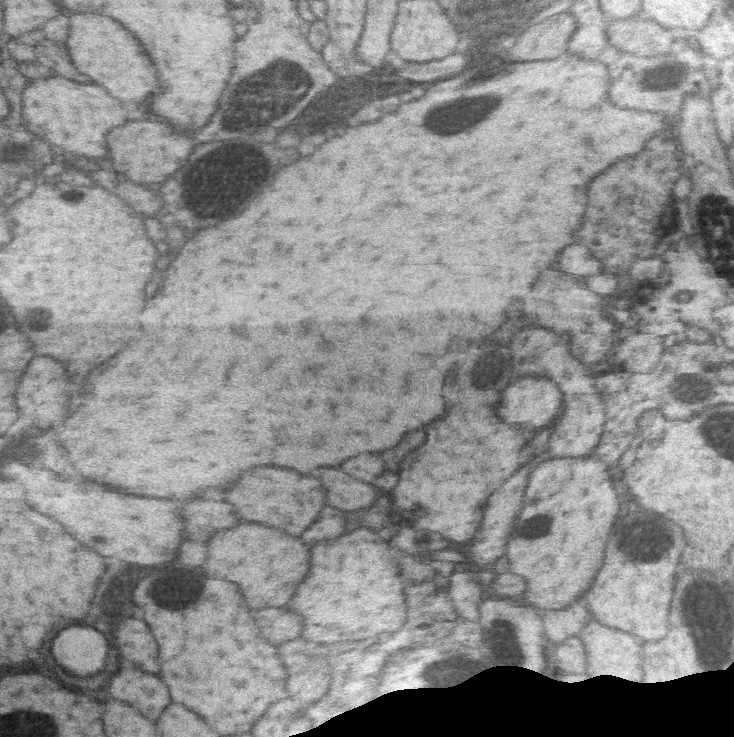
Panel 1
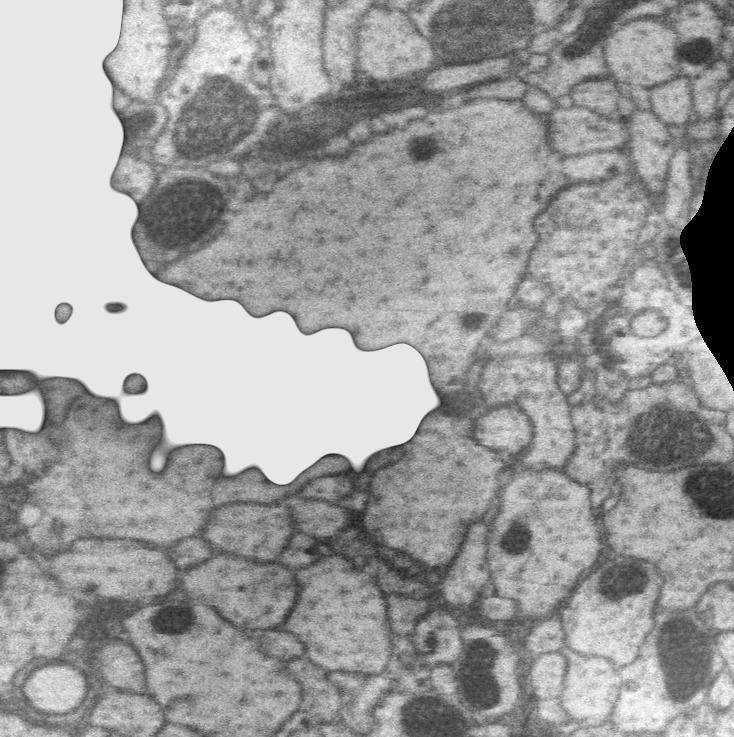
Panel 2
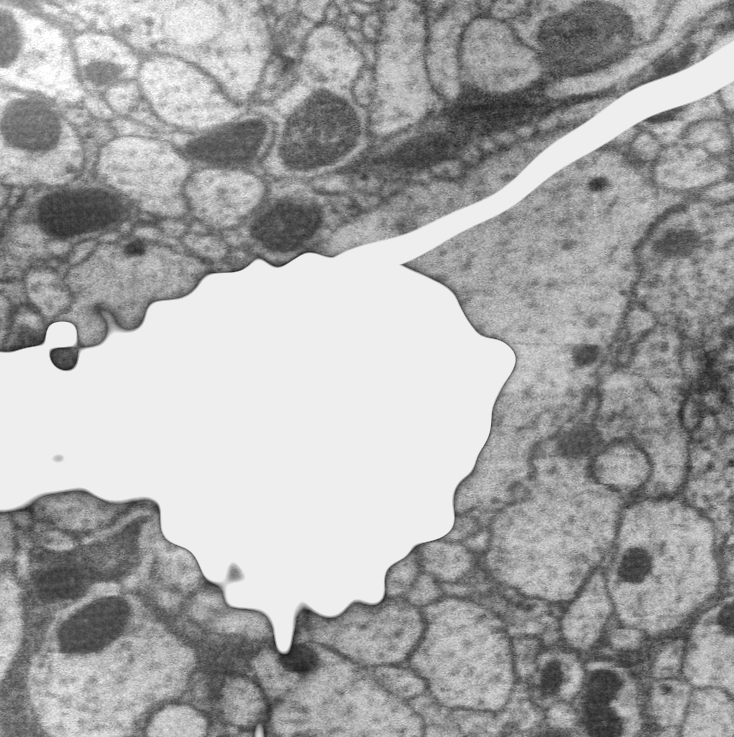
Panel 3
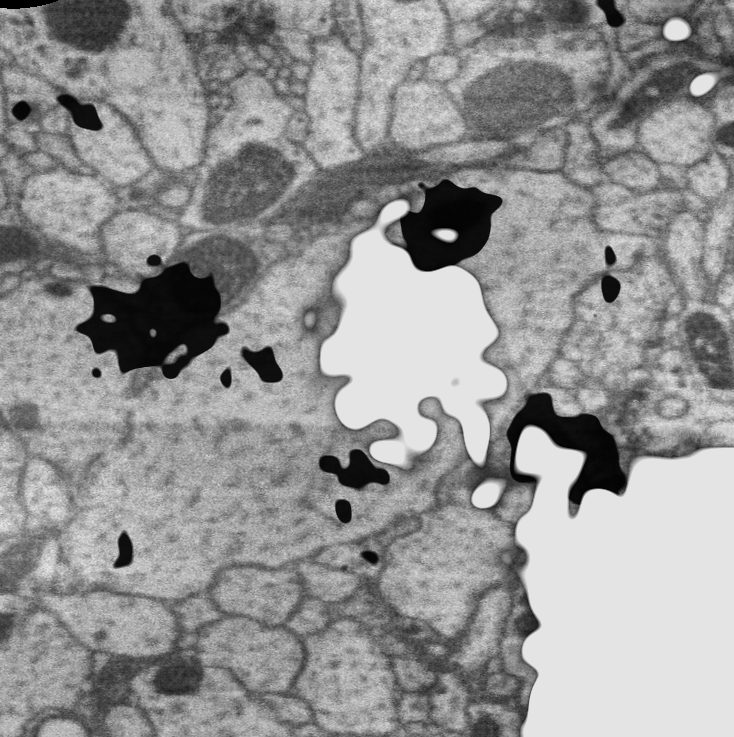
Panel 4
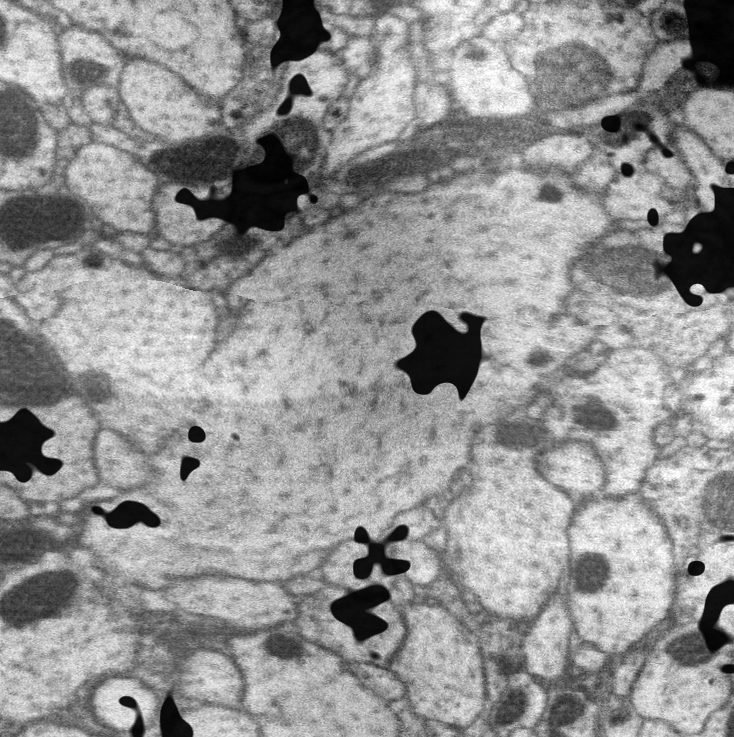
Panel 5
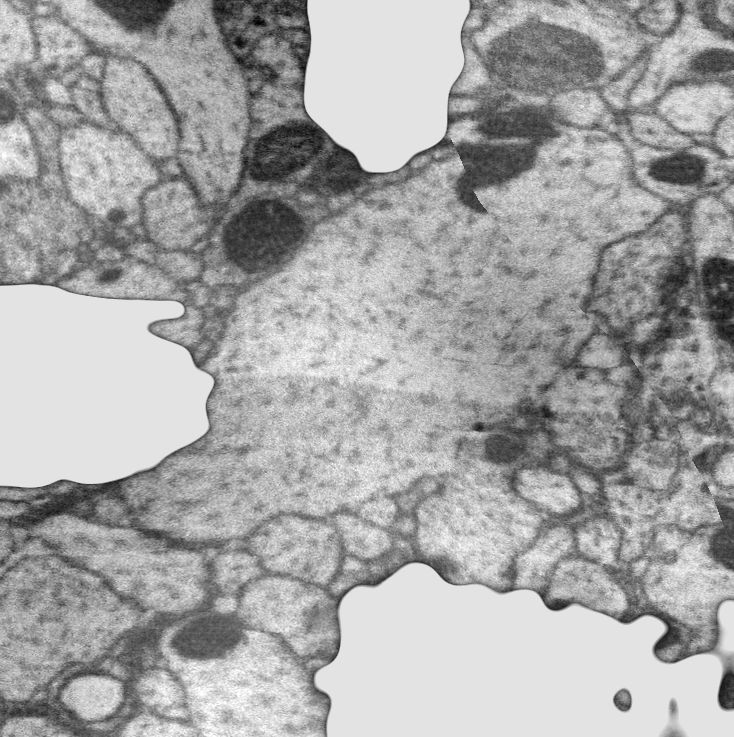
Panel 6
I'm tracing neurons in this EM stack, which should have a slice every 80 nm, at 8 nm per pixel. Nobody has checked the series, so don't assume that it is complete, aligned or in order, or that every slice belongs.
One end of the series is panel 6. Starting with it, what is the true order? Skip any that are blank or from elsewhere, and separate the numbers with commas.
6, 1, 4, 2, 3, 5

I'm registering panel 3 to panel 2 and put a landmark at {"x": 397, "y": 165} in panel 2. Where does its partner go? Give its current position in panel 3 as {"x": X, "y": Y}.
{"x": 498, "y": 181}

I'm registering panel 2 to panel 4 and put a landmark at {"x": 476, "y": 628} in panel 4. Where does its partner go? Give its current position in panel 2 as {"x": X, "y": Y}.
{"x": 457, "y": 554}

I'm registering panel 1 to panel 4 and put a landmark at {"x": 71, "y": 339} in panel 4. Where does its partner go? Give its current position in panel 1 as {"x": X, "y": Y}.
{"x": 96, "y": 244}

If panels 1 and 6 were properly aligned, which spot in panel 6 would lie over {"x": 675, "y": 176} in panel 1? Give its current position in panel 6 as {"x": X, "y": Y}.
{"x": 685, "y": 243}

